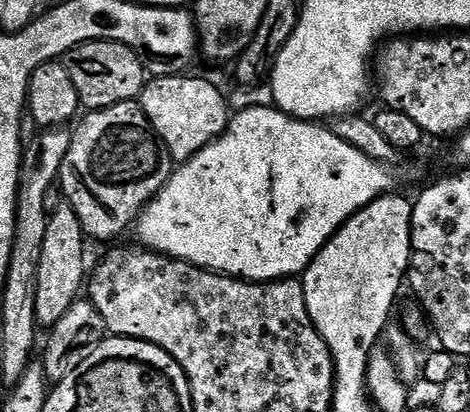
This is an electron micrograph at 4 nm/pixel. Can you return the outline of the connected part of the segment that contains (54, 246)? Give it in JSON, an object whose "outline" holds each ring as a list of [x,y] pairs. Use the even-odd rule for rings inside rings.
{"outline":[[[60,203],[56,209],[54,206],[50,210],[47,218],[47,226],[45,227],[45,244],[41,251],[41,271],[37,271],[35,319],[40,326],[50,327],[55,325],[57,319],[61,319],[61,315],[65,315],[65,311],[69,311],[69,307],[73,307],[73,303],[80,300],[81,293],[79,293],[79,288],[82,285],[84,288],[85,274],[88,272],[86,243],[88,244],[85,240],[83,228],[81,227],[81,219],[77,219],[77,211],[73,211],[73,207],[66,203]]]}

